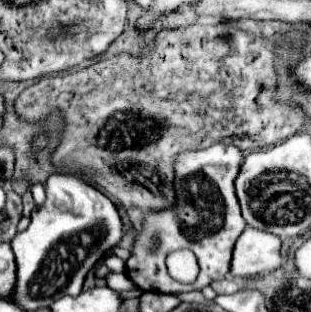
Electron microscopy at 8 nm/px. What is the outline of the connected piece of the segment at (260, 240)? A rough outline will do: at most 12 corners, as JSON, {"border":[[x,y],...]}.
{"border":[[245,228],[231,274],[257,276],[281,266],[283,240]]}

